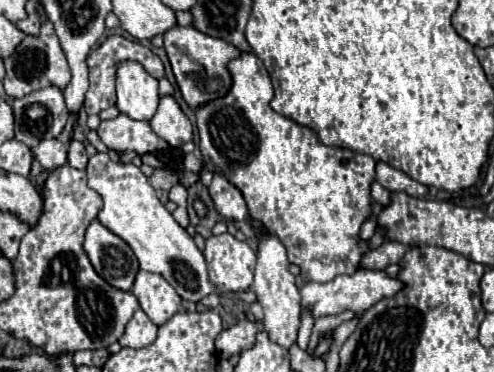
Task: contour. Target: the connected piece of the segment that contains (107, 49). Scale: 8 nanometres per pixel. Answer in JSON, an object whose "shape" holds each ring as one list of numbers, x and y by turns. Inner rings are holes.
{"shape":[[112,35,108,37,98,49,94,49,90,55,88,55,88,69,90,69,90,89,86,91,86,99,84,99,84,109,88,115,98,115,100,111,112,107,116,103,116,93,114,93,114,69,120,61,124,60,136,60,143,65,143,67,156,79,160,79,164,75,164,65,162,61,144,45,136,43,136,41,128,41,120,35]]}

